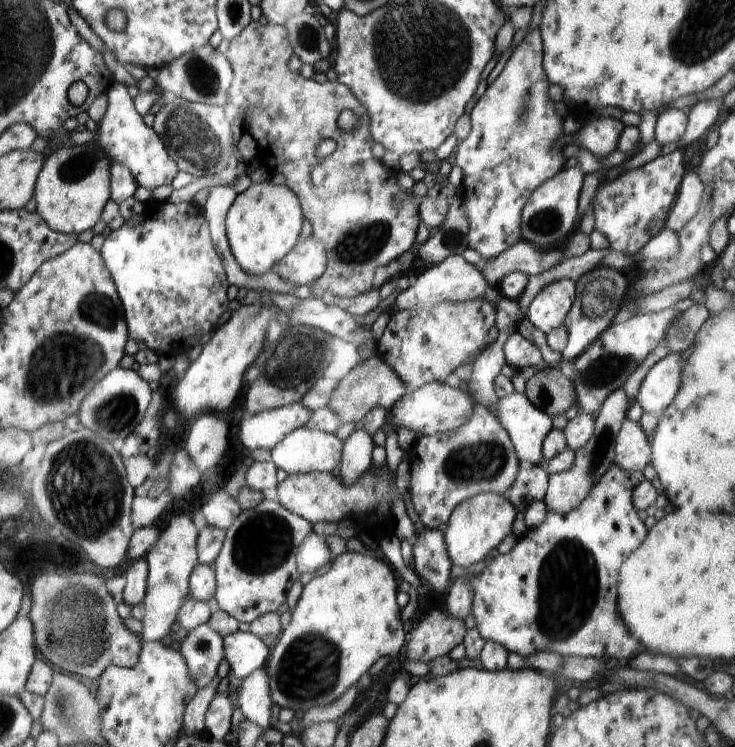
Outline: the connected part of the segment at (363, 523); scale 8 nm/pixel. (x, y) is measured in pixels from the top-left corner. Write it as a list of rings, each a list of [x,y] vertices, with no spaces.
[[[370,464],[370,468],[352,486],[348,486],[341,475],[336,477],[331,472],[290,474],[278,486],[278,502],[312,525],[318,522],[337,522],[342,526],[344,522],[353,522],[357,537],[361,538],[365,534],[379,543],[385,533],[397,534],[398,518],[393,512],[390,490],[394,481],[395,474],[388,465],[374,472]]]

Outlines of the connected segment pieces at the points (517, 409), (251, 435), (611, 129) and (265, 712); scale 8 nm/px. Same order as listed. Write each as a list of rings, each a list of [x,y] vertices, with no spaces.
[[[516,391],[496,402],[499,423],[515,444],[521,462],[527,461],[544,470],[549,465],[543,456],[543,444],[553,429],[552,418],[540,411],[526,395]]]
[[[303,402],[291,406],[262,410],[248,420],[242,420],[238,433],[244,447],[252,450],[272,450],[284,436],[301,427],[306,427],[311,411]]]
[[[599,118],[585,122],[582,129],[574,134],[574,140],[578,140],[577,145],[600,158],[606,158],[617,150],[618,138],[624,130],[621,120],[612,118]]]
[[[266,666],[254,670],[243,680],[241,687],[235,697],[242,716],[260,726],[263,731],[268,729],[273,702]]]

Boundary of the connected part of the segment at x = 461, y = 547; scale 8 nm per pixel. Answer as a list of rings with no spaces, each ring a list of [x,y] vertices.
[[[492,492],[480,494],[456,506],[448,518],[447,525],[443,527],[444,542],[448,550],[446,554],[452,566],[467,568],[474,563],[480,563],[490,550],[494,550],[512,532],[514,518],[516,518],[515,506],[512,506],[504,496]]]

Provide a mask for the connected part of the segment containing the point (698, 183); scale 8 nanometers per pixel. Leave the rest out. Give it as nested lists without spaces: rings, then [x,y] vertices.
[[[696,171],[684,176],[674,208],[666,218],[666,230],[678,233],[687,222],[699,211],[704,185]]]

